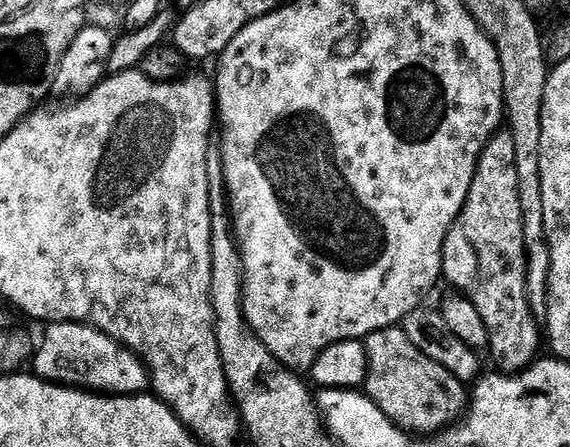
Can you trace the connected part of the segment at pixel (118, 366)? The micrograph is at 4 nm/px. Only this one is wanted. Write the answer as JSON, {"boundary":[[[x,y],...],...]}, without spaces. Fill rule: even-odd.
{"boundary":[[[50,323],[31,360],[40,379],[107,395],[140,395],[150,390],[149,368],[140,355],[88,323]]]}

